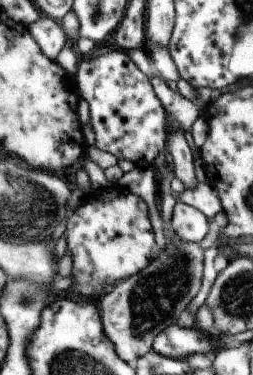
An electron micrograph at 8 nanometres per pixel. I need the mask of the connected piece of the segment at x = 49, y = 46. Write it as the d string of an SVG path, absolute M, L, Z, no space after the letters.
M48 16L38 18L27 29L40 52L51 61L55 61L58 53L69 43L61 25Z

